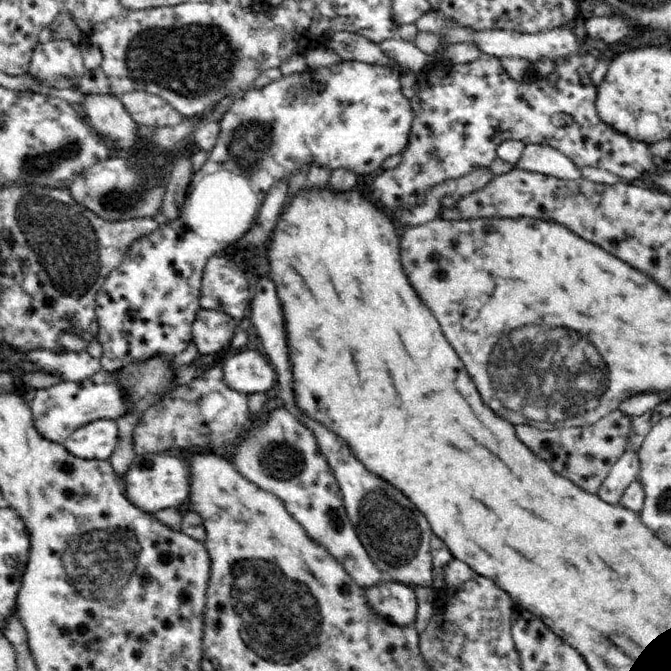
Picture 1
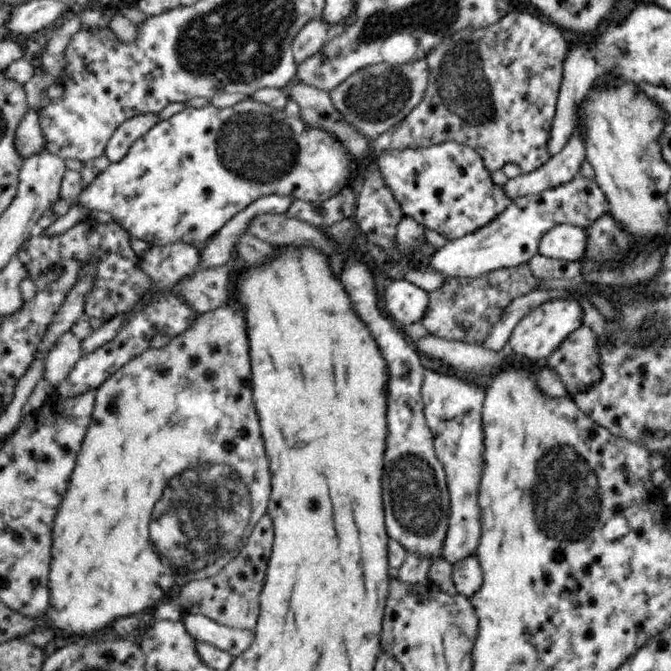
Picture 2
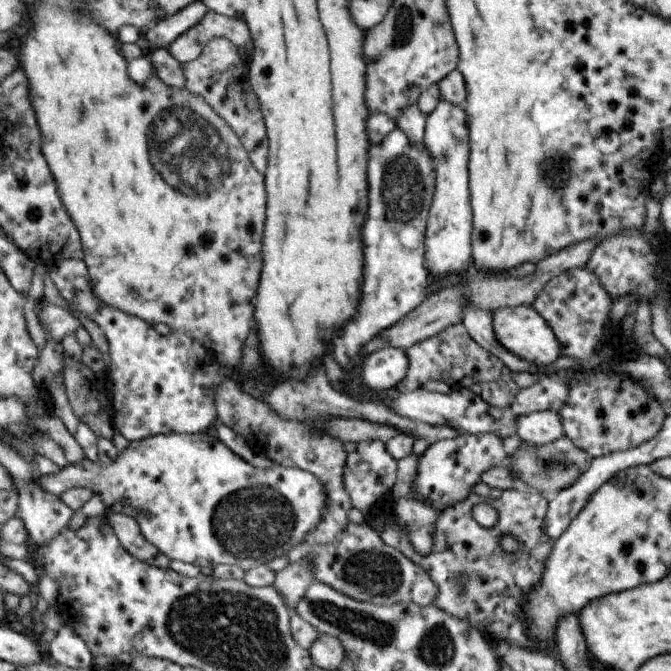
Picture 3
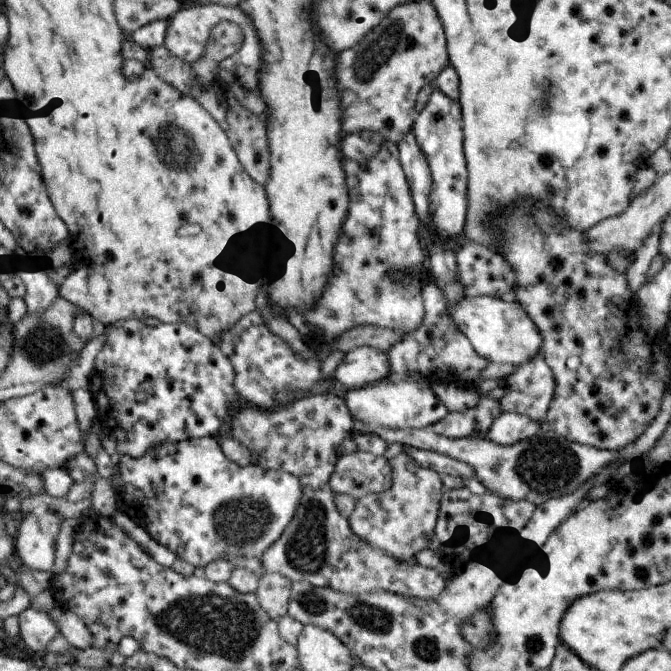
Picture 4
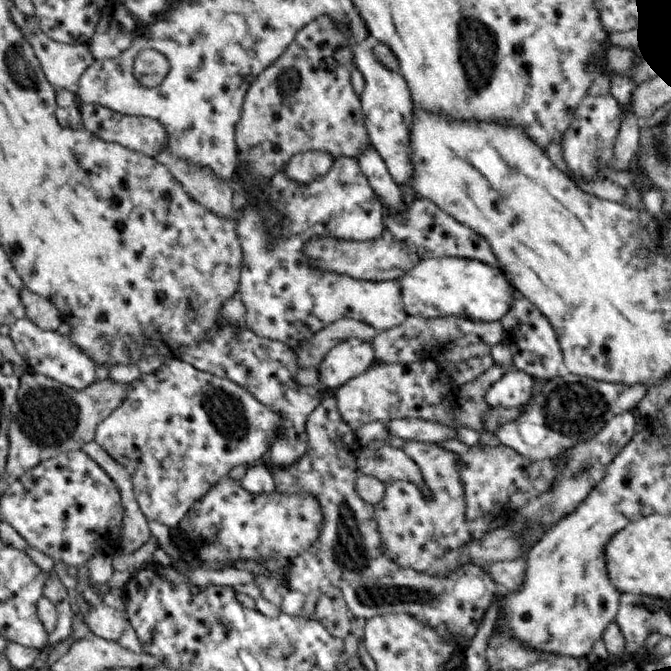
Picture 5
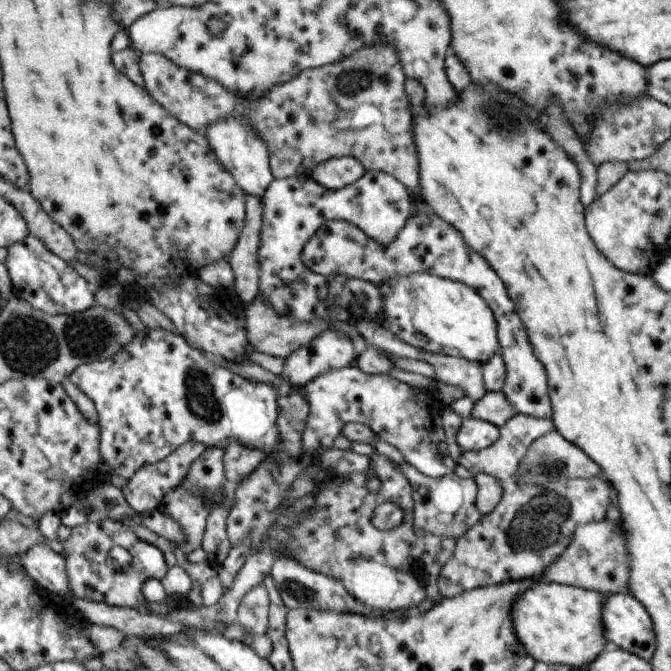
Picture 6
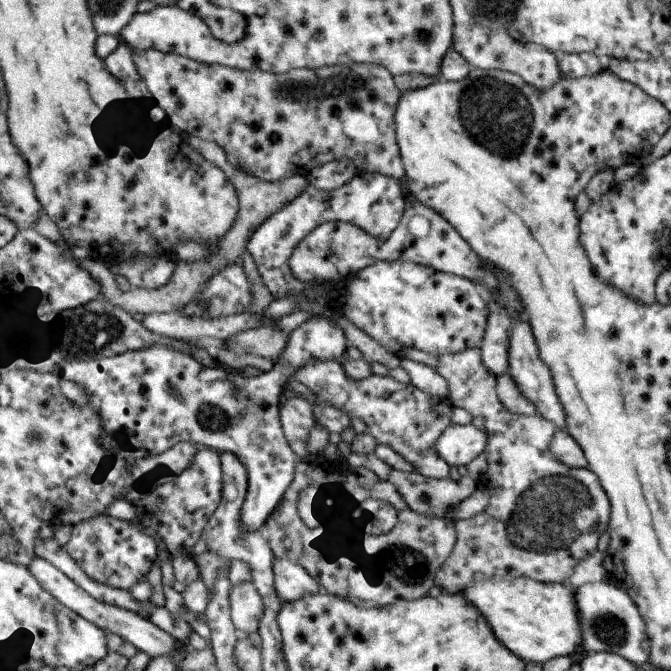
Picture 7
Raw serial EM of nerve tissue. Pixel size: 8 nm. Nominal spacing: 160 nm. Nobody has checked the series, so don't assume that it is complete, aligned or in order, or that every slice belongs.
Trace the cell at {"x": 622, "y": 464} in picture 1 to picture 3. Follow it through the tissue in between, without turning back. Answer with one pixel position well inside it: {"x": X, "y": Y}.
{"x": 189, "y": 46}

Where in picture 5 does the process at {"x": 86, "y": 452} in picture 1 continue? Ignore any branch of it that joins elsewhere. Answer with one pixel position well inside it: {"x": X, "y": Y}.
{"x": 515, "y": 389}

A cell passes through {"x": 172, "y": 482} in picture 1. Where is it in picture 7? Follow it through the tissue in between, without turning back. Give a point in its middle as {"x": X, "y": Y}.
{"x": 401, "y": 305}

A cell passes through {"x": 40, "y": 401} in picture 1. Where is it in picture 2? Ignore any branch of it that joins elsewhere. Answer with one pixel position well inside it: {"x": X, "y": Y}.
{"x": 514, "y": 238}

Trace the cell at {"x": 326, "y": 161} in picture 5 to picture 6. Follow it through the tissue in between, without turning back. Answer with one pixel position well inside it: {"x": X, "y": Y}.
{"x": 338, "y": 173}

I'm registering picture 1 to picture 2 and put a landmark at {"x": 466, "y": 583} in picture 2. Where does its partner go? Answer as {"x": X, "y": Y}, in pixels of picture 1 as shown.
{"x": 413, "y": 605}

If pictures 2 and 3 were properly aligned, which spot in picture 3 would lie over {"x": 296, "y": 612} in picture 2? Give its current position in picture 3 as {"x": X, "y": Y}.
{"x": 293, "y": 60}

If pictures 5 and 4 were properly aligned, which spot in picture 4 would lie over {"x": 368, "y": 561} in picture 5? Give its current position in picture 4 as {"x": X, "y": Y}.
{"x": 312, "y": 562}

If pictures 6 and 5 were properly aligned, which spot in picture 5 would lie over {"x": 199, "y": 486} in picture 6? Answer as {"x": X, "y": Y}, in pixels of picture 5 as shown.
{"x": 240, "y": 515}

